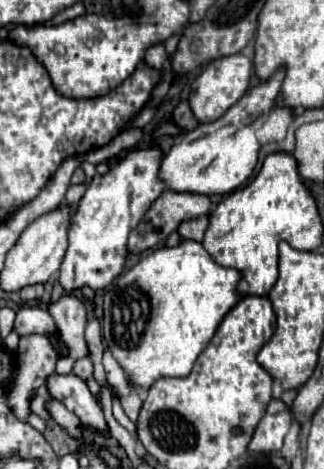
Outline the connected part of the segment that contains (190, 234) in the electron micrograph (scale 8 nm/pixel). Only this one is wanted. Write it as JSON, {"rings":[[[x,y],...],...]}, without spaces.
{"rings":[[[198,217],[198,219],[184,221],[184,223],[178,227],[178,233],[180,233],[180,237],[182,237],[182,239],[202,241],[206,227],[208,227],[208,217]]]}

